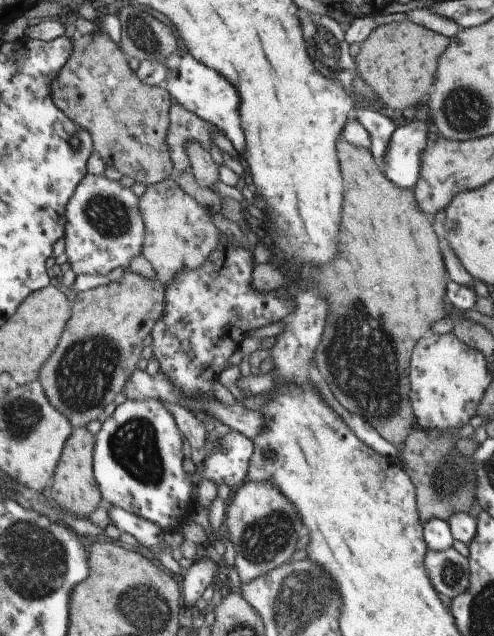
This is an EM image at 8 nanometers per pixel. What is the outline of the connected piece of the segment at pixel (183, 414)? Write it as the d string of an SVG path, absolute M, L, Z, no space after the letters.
M160 401L166 409L172 413L176 421L176 425L188 440L192 453L191 459L198 471L202 471L205 458L205 440L209 427L204 422L200 422L196 416L192 415L186 408L175 403Z

